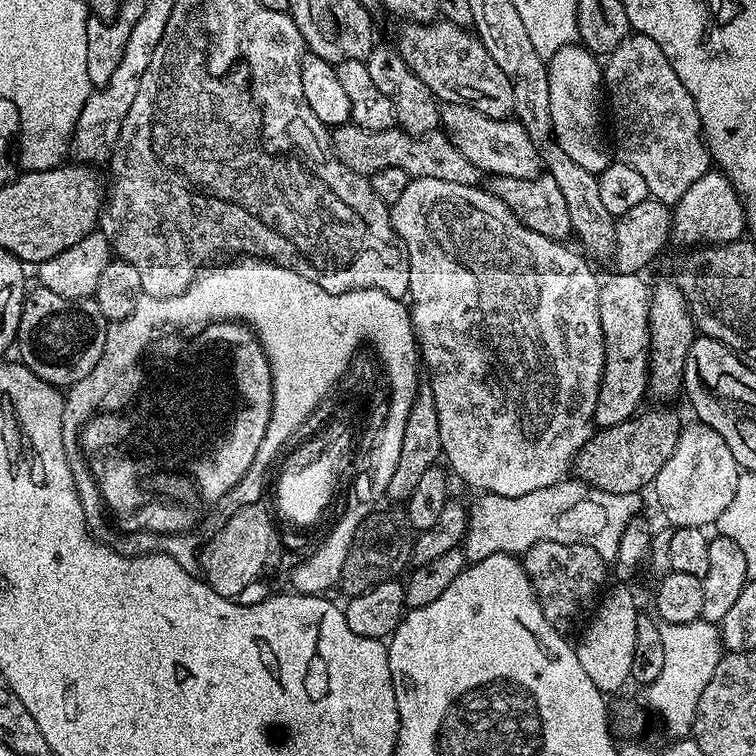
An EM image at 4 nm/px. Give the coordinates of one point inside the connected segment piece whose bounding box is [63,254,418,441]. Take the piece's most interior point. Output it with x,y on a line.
307,333

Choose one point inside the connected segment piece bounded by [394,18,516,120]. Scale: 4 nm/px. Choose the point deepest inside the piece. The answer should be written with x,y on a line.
449,57

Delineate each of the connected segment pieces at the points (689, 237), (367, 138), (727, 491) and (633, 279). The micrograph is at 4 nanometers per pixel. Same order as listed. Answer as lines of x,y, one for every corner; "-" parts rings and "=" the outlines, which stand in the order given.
710,170
682,194
682,198
672,208
673,241
687,246
707,246
725,244
739,240
746,232
746,213
744,202
735,186
719,170
=
349,122
335,129
334,151
340,160
346,162
346,166
350,166
350,170
369,178
378,170
398,166
398,170
406,170
409,178
442,178
442,182
474,185
479,185
482,179
480,169
470,162
470,158
466,158
466,154
462,154
462,150
458,150
451,137
440,130
429,136
412,136
399,126
386,130
366,130
=
699,422
691,423
681,427
678,446
674,446
674,454
670,454
666,466
662,466
654,489
669,525
707,529
715,525
716,519
733,501
742,470
734,462
734,454
730,454
730,446
726,446
718,430
=
613,271
612,277
601,283
598,294
598,318
602,322
604,339
604,377
600,383
600,397
596,407
595,423
600,428
618,426
637,415
640,403
648,392
648,351
650,351
650,284
638,272

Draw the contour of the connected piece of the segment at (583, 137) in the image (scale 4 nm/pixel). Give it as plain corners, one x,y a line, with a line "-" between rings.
577,42
557,50
547,61
550,78
550,118
552,134
558,146
566,150
582,170
599,173
614,162
614,152
604,141
604,116
600,107
606,104
604,70
595,52

